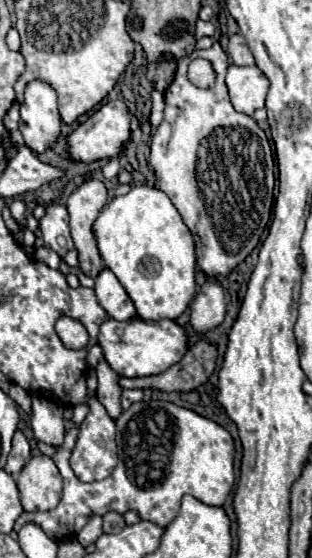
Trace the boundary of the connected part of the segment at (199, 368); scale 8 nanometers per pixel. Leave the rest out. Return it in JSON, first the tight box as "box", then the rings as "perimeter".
{"box":[120,340,216,392],"perimeter":[[[198,340],[184,358],[170,366],[166,372],[146,378],[120,378],[120,388],[156,388],[164,392],[186,392],[204,384],[214,372],[216,348],[204,340]]]}

